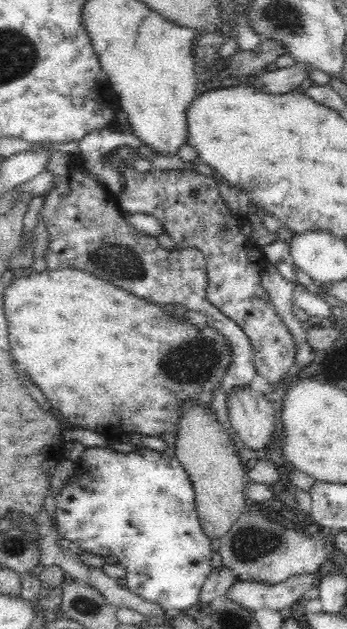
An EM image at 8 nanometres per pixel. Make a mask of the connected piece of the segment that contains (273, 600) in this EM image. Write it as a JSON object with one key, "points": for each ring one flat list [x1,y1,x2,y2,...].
{"points":[[303,573,281,583,266,584,258,581,237,580,225,593,224,598,253,612,259,609,272,609,281,612,283,607,293,605,301,599,311,586,315,585,313,574]]}

